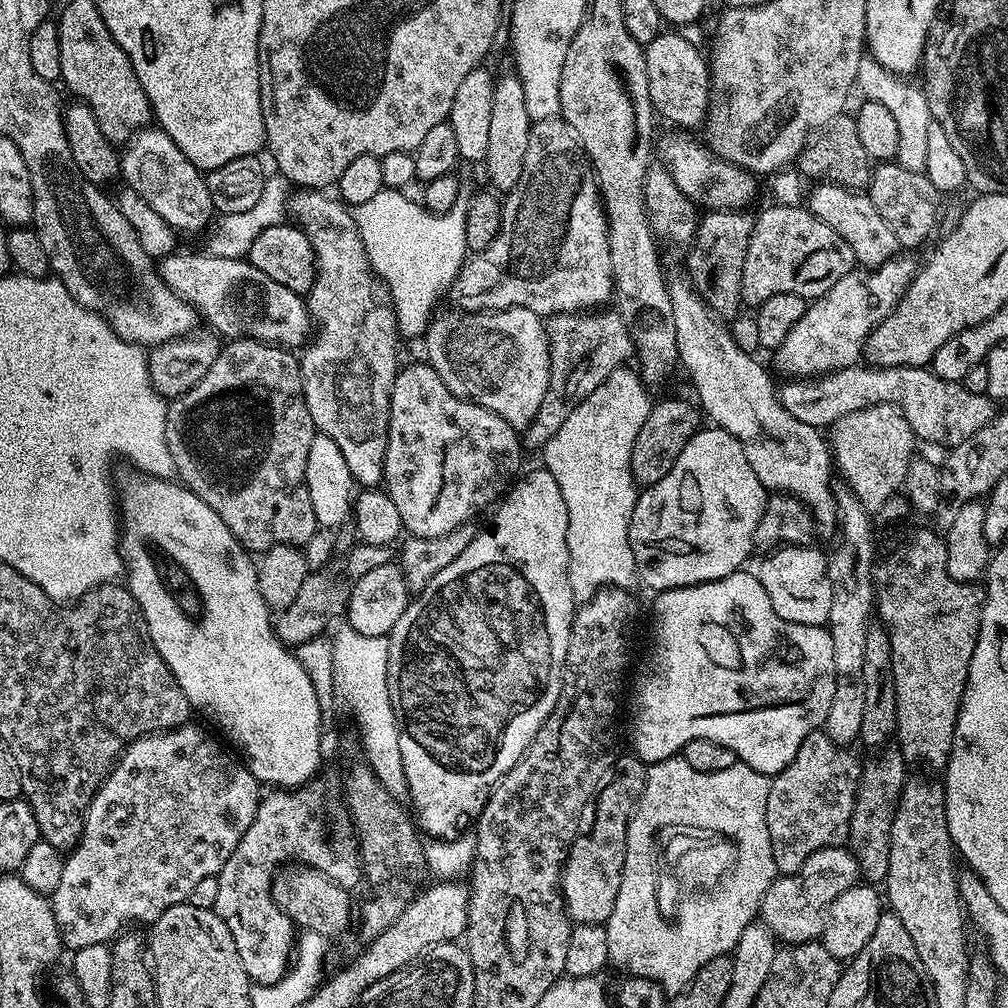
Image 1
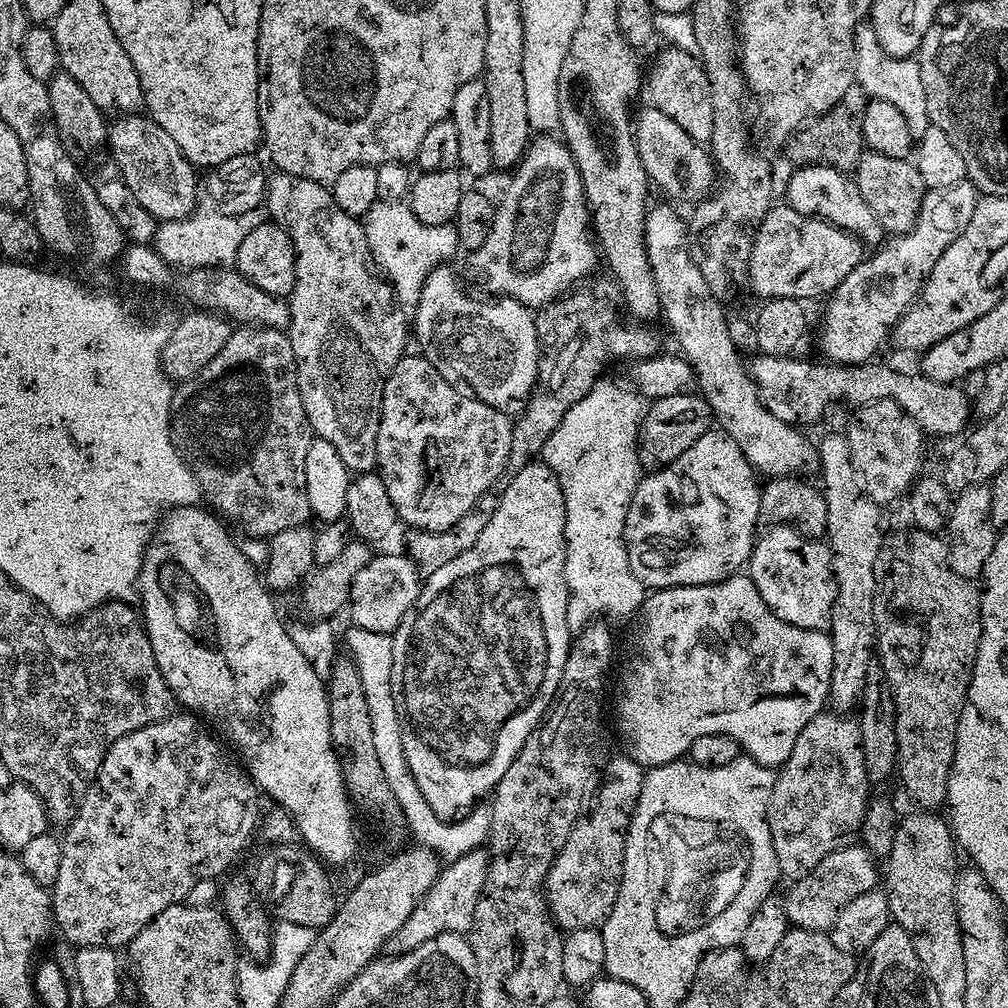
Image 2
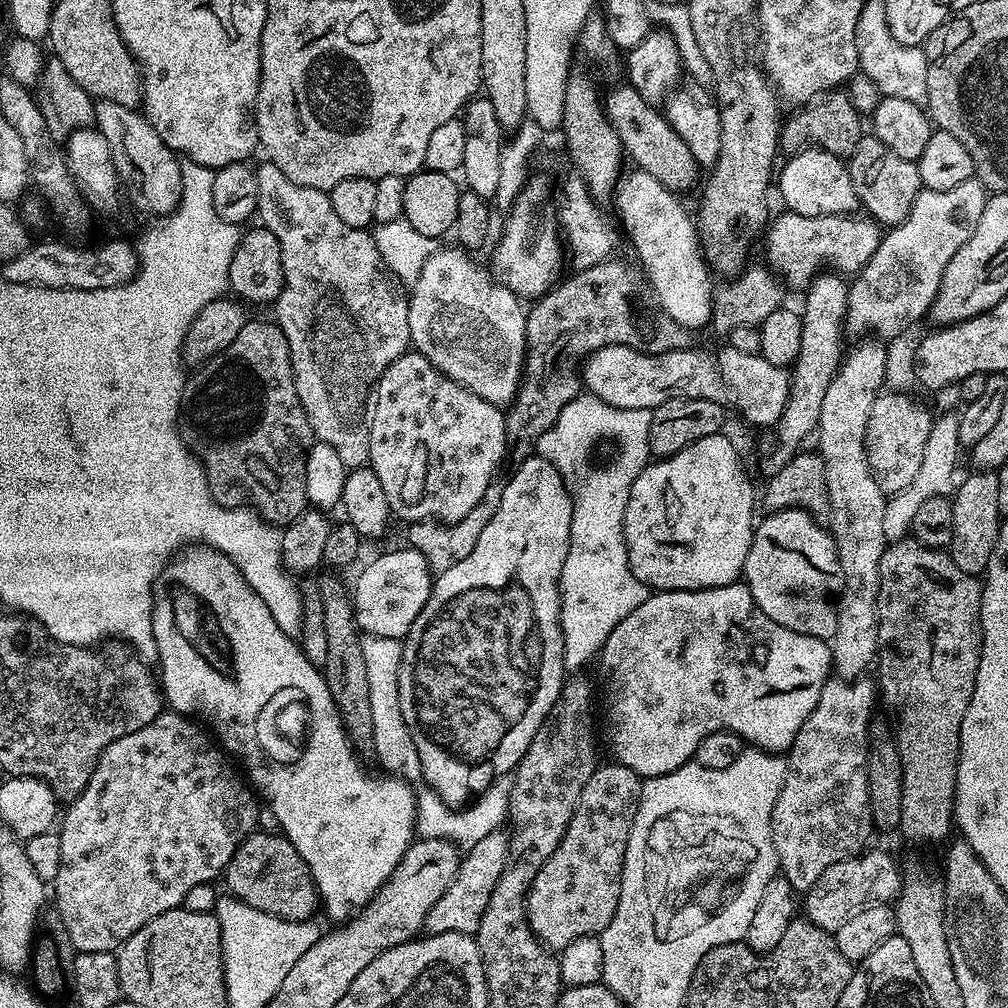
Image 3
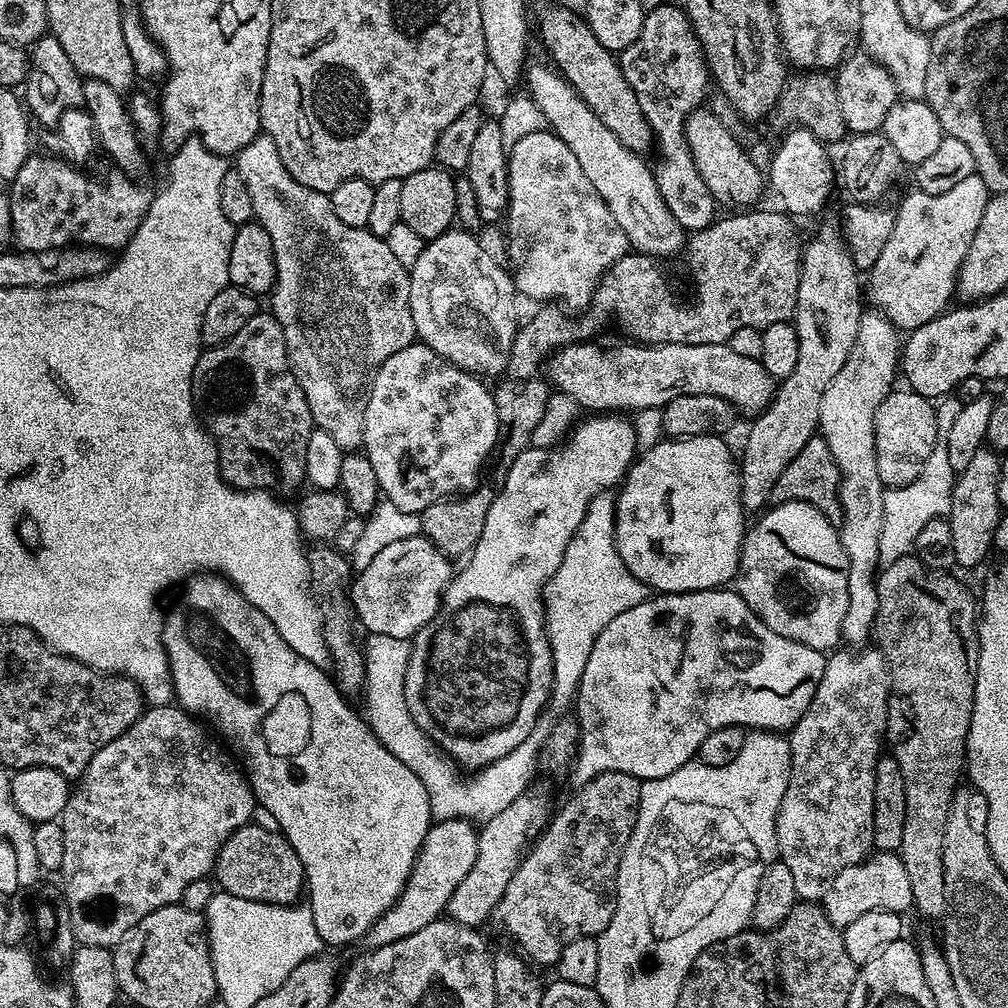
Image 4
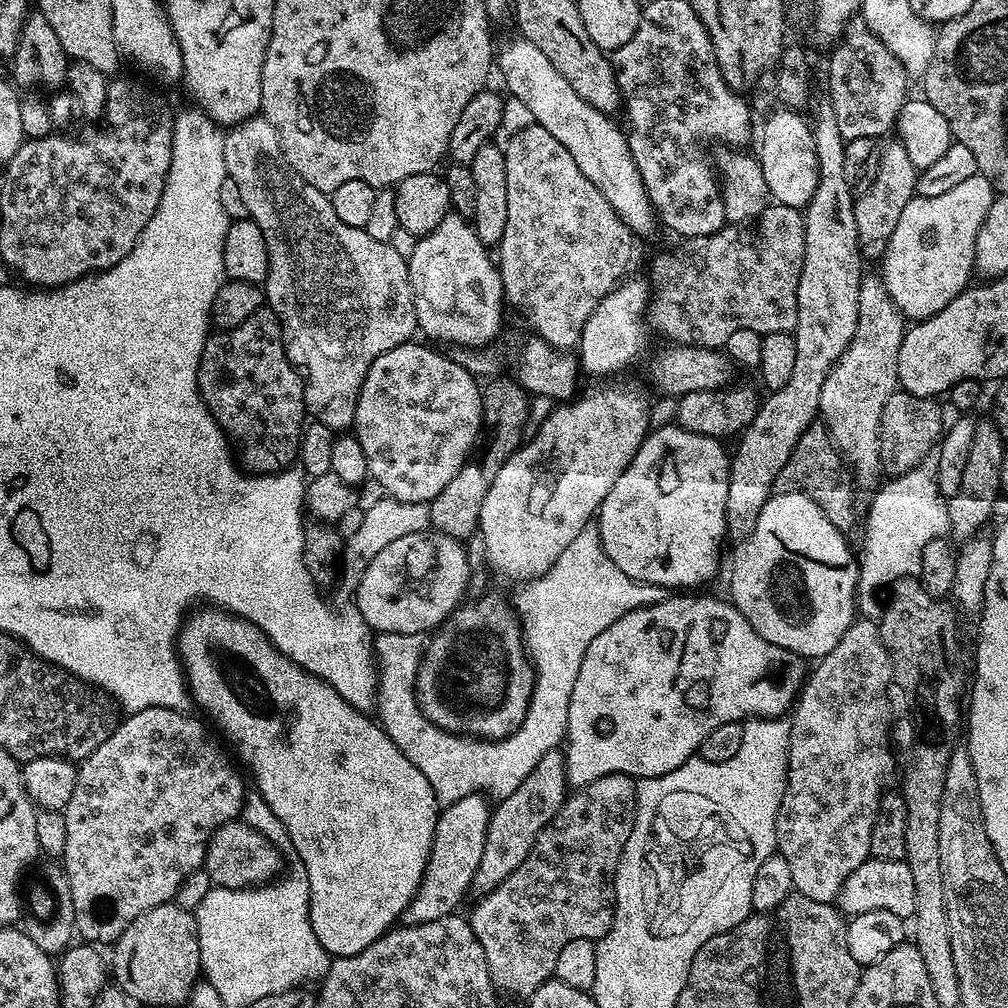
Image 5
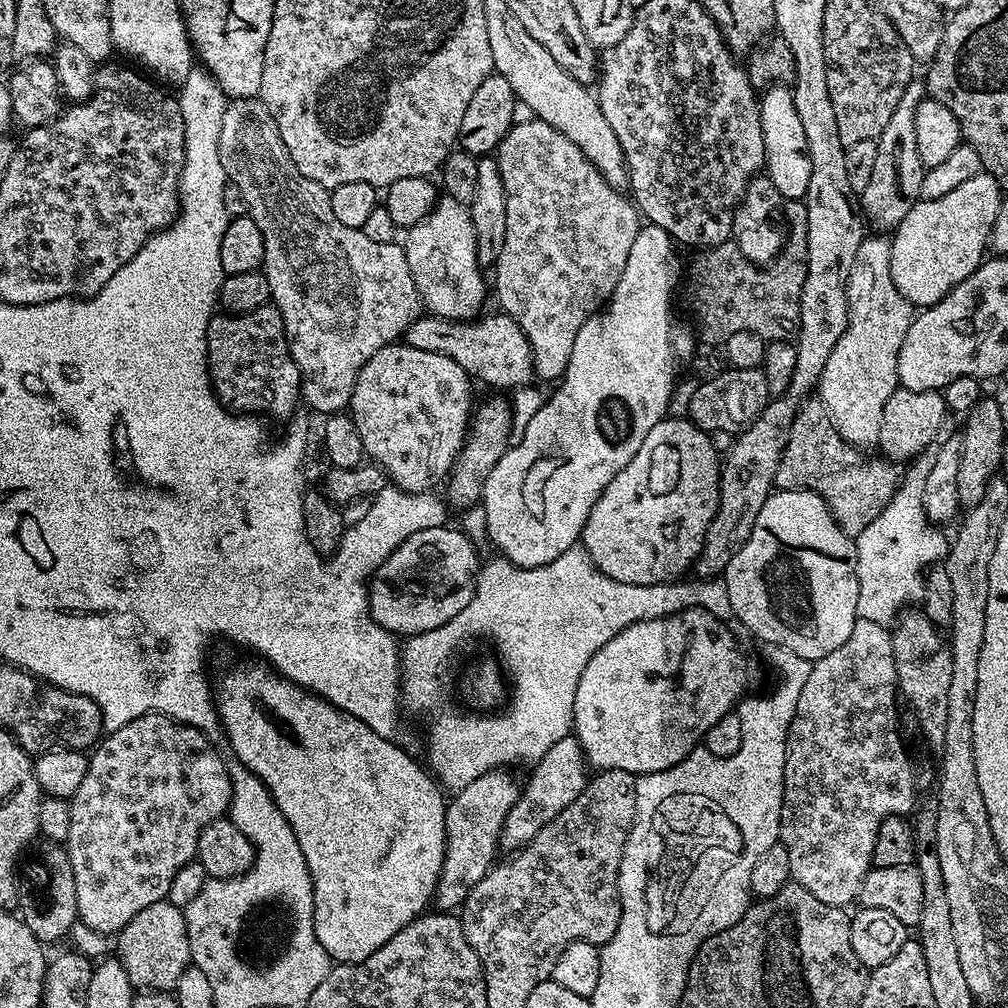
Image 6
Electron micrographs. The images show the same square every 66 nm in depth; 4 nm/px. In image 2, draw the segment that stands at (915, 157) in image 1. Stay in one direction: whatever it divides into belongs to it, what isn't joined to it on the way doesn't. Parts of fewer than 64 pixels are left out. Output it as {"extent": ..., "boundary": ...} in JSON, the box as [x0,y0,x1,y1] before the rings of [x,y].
{"extent":[854,22,929,138],"boundary":[[[862,22],[856,28],[854,54],[856,55],[856,84],[865,92],[865,97],[891,102],[893,106],[898,106],[902,118],[906,118],[906,126],[910,126],[910,134],[913,138],[926,134],[929,122],[919,59],[886,54],[886,50],[882,50],[882,44],[878,42],[878,34],[874,34],[871,23],[868,22]]]}

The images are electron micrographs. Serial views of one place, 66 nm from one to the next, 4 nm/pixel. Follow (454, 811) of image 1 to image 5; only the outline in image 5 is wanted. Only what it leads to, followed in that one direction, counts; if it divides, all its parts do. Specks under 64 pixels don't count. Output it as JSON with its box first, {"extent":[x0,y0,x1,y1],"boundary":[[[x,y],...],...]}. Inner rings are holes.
{"extent":[416,384,650,742],"boundary":[[[604,384],[601,388],[590,389],[584,397],[582,396],[567,402],[557,403],[553,407],[556,409],[541,422],[540,433],[532,441],[529,439],[527,442],[521,443],[519,450],[504,463],[502,470],[498,470],[498,474],[486,494],[486,502],[482,502],[482,514],[480,515],[478,531],[486,540],[487,567],[489,569],[493,568],[498,575],[505,576],[508,580],[520,580],[516,582],[535,580],[536,577],[546,574],[546,570],[550,570],[550,566],[554,566],[554,562],[558,562],[562,550],[566,550],[566,546],[570,546],[570,542],[574,542],[574,538],[578,538],[578,534],[582,534],[582,530],[593,523],[594,517],[600,511],[601,502],[606,498],[606,494],[610,494],[610,486],[614,486],[614,482],[618,482],[618,478],[622,478],[626,466],[630,466],[634,454],[638,454],[645,436],[650,431],[648,423],[650,400],[647,400],[638,389],[631,388],[628,384]],[[484,596],[481,600],[474,601],[473,604],[468,603],[461,603],[460,607],[439,628],[431,633],[424,649],[424,660],[421,662],[416,675],[416,705],[422,710],[425,718],[430,722],[434,722],[434,726],[438,726],[443,732],[483,738],[485,741],[491,742],[510,735],[516,729],[516,726],[522,722],[522,718],[526,718],[526,710],[532,701],[532,688],[536,684],[536,670],[533,668],[532,661],[526,651],[520,621],[509,601],[507,604],[504,600],[495,600],[492,596]]]}

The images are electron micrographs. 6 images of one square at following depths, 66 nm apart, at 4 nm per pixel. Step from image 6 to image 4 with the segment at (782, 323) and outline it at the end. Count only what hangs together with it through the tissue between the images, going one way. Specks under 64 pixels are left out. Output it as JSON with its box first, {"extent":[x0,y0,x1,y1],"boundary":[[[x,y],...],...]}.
{"extent":[508,210,802,370],"boundary":[[[740,210],[737,216],[728,216],[723,218],[717,218],[712,221],[710,226],[706,226],[702,230],[691,233],[687,237],[686,243],[682,249],[682,257],[688,263],[688,272],[692,275],[692,280],[696,283],[696,297],[693,298],[692,304],[679,304],[676,301],[676,296],[672,293],[672,288],[668,285],[668,280],[664,277],[664,272],[660,269],[661,261],[655,256],[646,256],[643,252],[637,252],[635,250],[629,251],[622,258],[618,258],[618,262],[608,271],[602,279],[600,279],[600,285],[596,287],[596,291],[592,293],[590,300],[590,307],[583,313],[584,316],[581,320],[571,320],[565,309],[560,306],[540,306],[536,313],[529,318],[525,324],[519,325],[516,333],[516,341],[512,347],[512,357],[508,360],[509,369],[515,370],[515,368],[536,368],[545,363],[548,357],[558,348],[564,348],[567,344],[574,344],[577,342],[587,341],[596,331],[599,330],[600,324],[604,324],[608,319],[613,316],[614,319],[620,323],[620,328],[625,332],[625,337],[631,338],[633,341],[642,344],[677,344],[678,346],[706,346],[707,344],[726,344],[730,338],[730,334],[735,334],[737,330],[742,330],[742,326],[750,326],[751,328],[763,329],[766,326],[770,326],[774,322],[789,322],[796,315],[796,303],[798,302],[798,282],[800,281],[800,258],[802,255],[802,240],[796,237],[796,224],[797,221],[793,217],[789,216],[787,212],[783,210],[775,210],[776,212],[752,212],[756,210]]]}

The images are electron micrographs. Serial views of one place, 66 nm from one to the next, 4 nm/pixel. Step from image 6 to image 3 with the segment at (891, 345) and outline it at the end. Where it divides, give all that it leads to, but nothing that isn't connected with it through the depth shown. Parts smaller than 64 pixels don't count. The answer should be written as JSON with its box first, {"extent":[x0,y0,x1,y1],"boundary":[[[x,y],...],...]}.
{"extent":[818,338,888,680],"boundary":[[[864,338],[856,349],[843,357],[842,363],[830,386],[826,390],[826,398],[822,398],[822,410],[818,425],[820,448],[818,455],[824,459],[826,470],[826,490],[830,494],[830,535],[836,544],[838,562],[842,566],[844,586],[840,590],[836,606],[836,632],[832,635],[832,672],[841,680],[858,680],[865,675],[868,667],[873,667],[878,656],[878,590],[880,575],[878,566],[882,562],[882,554],[886,547],[884,535],[884,505],[886,494],[878,486],[872,473],[872,467],[866,454],[864,435],[866,422],[870,416],[870,406],[874,406],[877,396],[885,387],[884,375],[888,372],[888,352],[883,343],[876,338]]]}

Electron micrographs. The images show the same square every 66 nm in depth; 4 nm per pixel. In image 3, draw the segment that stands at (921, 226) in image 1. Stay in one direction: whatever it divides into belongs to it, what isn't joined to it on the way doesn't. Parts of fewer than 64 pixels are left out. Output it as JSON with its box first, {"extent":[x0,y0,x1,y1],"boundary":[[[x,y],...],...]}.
{"extent":[847,134,922,227],"boundary":[[[871,134],[863,135],[858,146],[852,151],[847,159],[848,173],[854,187],[854,194],[857,203],[865,208],[865,212],[871,219],[876,221],[883,227],[896,227],[909,216],[910,207],[913,205],[914,198],[922,190],[920,175],[915,161],[899,158],[898,155],[890,152],[888,146],[884,146],[882,142],[878,142],[876,136]]]}

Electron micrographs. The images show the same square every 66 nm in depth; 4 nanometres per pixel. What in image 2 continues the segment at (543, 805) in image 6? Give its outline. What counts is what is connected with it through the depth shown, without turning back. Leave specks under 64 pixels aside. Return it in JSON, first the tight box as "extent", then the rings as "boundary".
{"extent":[387,847,488,954],"boundary":[[[478,847],[467,852],[465,856],[459,856],[457,860],[447,861],[441,867],[440,877],[434,882],[434,886],[430,886],[430,890],[426,890],[418,906],[414,906],[414,914],[410,914],[410,918],[406,918],[398,934],[394,934],[394,938],[388,940],[387,951],[392,954],[409,952],[422,946],[422,942],[438,938],[438,934],[471,932],[474,910],[484,892],[484,882],[488,877],[488,858],[487,851]]]}

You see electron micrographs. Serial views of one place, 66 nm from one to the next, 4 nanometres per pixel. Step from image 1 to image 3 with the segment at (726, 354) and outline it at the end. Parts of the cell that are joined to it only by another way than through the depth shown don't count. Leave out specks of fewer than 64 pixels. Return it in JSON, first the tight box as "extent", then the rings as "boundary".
{"extent":[614,170,714,329],"boundary":[[[639,170],[631,171],[625,171],[616,181],[614,201],[624,232],[636,247],[635,259],[646,277],[647,287],[656,295],[660,311],[674,318],[674,322],[683,328],[707,329],[712,318],[714,284],[708,281],[710,270],[702,255],[696,221],[684,213],[681,197],[662,186],[658,178],[650,178],[650,174]]]}

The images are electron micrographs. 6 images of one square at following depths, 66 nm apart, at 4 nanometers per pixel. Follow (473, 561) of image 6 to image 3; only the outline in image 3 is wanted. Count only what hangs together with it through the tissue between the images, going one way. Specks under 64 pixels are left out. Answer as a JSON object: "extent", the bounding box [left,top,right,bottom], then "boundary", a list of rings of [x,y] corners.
{"extent":[351,546,434,641],"boundary":[[[401,546],[397,552],[388,552],[372,560],[360,572],[356,588],[351,589],[352,606],[356,610],[356,626],[361,633],[378,638],[394,638],[403,641],[414,618],[426,606],[432,589],[434,573],[426,558],[418,550]]]}

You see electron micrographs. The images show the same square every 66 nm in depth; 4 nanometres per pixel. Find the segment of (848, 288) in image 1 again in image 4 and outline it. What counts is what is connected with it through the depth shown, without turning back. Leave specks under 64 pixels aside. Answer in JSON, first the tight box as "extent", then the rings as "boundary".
{"extent":[866,175,990,329],"boundary":[[[978,175],[958,182],[946,194],[912,193],[895,209],[896,225],[878,262],[866,276],[866,300],[897,329],[926,326],[953,303],[957,295],[956,278],[974,242],[978,222],[986,210],[990,193]]]}

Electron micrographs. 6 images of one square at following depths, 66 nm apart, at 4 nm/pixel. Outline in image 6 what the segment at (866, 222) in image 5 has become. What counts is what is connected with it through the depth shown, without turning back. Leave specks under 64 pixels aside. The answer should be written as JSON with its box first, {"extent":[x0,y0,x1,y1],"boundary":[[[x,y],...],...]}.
{"extent":[858,78,926,233],"boundary":[[[914,78],[906,86],[898,110],[886,122],[886,130],[882,130],[876,141],[877,154],[873,160],[873,169],[866,182],[864,191],[859,193],[858,203],[866,217],[867,223],[872,224],[877,233],[891,233],[910,214],[912,207],[920,201],[922,178],[925,174],[922,158],[918,158],[918,142],[914,135],[914,114],[916,108],[926,98],[926,84],[923,79]]]}

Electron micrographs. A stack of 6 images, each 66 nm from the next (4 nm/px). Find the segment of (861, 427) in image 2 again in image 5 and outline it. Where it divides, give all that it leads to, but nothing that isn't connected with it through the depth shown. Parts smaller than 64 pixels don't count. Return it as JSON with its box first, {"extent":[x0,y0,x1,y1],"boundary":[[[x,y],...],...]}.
{"extent":[880,390,945,477],"boundary":[[[903,390],[897,392],[886,402],[880,423],[880,463],[889,477],[901,476],[909,472],[930,449],[937,447],[945,429],[942,410],[935,399],[915,396]]]}

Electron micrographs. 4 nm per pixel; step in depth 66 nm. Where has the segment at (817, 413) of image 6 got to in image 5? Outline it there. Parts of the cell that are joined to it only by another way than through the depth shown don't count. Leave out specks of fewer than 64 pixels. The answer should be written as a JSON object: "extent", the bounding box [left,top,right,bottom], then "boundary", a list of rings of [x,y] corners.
{"extent":[778,422,856,533],"boundary":[[[817,422],[808,427],[798,438],[798,446],[794,446],[794,454],[786,458],[786,466],[778,470],[778,488],[781,492],[805,492],[834,522],[840,532],[851,533],[856,524],[856,495],[854,477],[844,459],[832,442],[823,423]]]}

